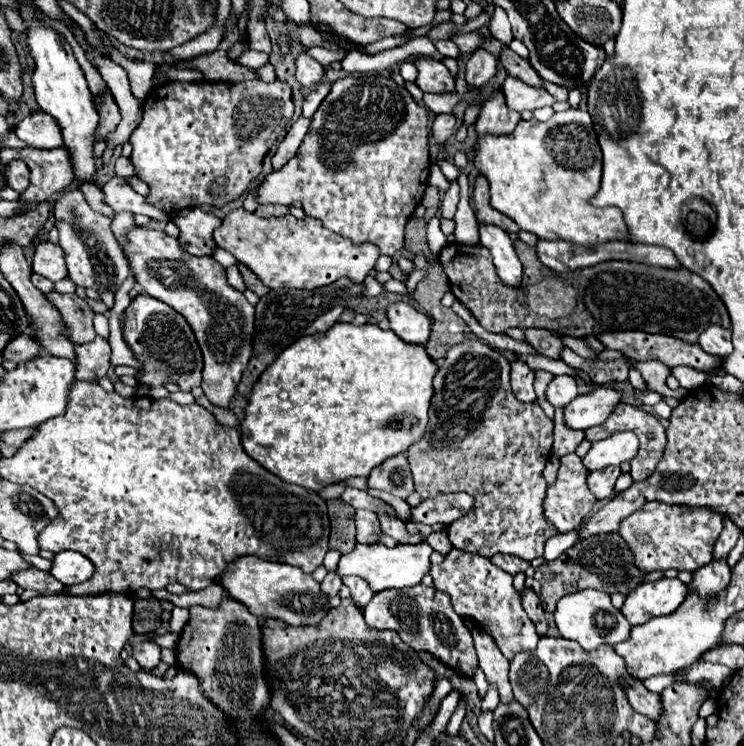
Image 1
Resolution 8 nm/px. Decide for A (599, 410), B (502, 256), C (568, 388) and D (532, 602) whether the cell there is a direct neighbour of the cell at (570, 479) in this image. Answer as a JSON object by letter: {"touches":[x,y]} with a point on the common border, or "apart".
{"A":"apart","B":"apart","C":"apart","D":"apart"}

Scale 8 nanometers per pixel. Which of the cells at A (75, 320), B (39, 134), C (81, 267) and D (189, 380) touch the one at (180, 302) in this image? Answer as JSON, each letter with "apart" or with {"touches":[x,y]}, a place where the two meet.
{"A":"apart","B":"apart","C":{"touches":[127,261]},"D":{"touches":[187,324]}}

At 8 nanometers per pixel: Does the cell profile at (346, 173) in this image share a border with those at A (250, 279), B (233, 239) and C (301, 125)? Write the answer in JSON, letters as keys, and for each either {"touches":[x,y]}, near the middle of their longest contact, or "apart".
{"A":"apart","B":{"touches":[342,236]},"C":{"touches":[298,148]}}

